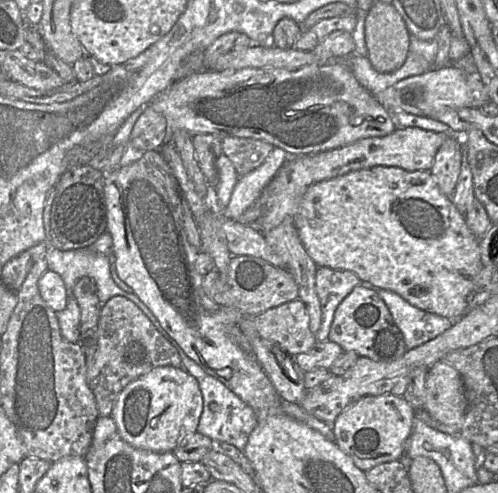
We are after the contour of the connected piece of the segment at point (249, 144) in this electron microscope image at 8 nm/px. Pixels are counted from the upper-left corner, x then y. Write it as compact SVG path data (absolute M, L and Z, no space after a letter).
M221 137L222 153L232 161L239 177L262 164L273 148L271 144L260 140Z

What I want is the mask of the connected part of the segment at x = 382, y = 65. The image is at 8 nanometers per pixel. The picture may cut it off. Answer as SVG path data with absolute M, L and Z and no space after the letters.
M374 1L365 16L367 58L380 73L399 69L409 52L410 34L392 4Z

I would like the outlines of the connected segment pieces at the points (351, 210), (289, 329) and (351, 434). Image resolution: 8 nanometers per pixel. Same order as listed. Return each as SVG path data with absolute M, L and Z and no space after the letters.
M375 166L314 183L301 199L292 222L307 254L318 267L350 271L357 275L365 285L393 291L413 306L451 320L457 320L467 312L470 292L481 269L480 239L469 230L465 216L456 209L451 197L441 193L429 171L409 172L399 167Z
M298 298L261 313L254 317L254 322L262 337L293 356L309 351L317 342L309 328L306 305Z
M365 396L351 403L332 423L333 439L366 472L379 464L398 460L406 453L414 418L415 410L403 396Z

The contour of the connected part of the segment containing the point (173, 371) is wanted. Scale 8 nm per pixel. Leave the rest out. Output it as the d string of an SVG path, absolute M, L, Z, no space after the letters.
M156 367L129 383L118 395L112 409L120 437L135 448L172 452L189 435L197 432L203 397L197 379L183 367Z

